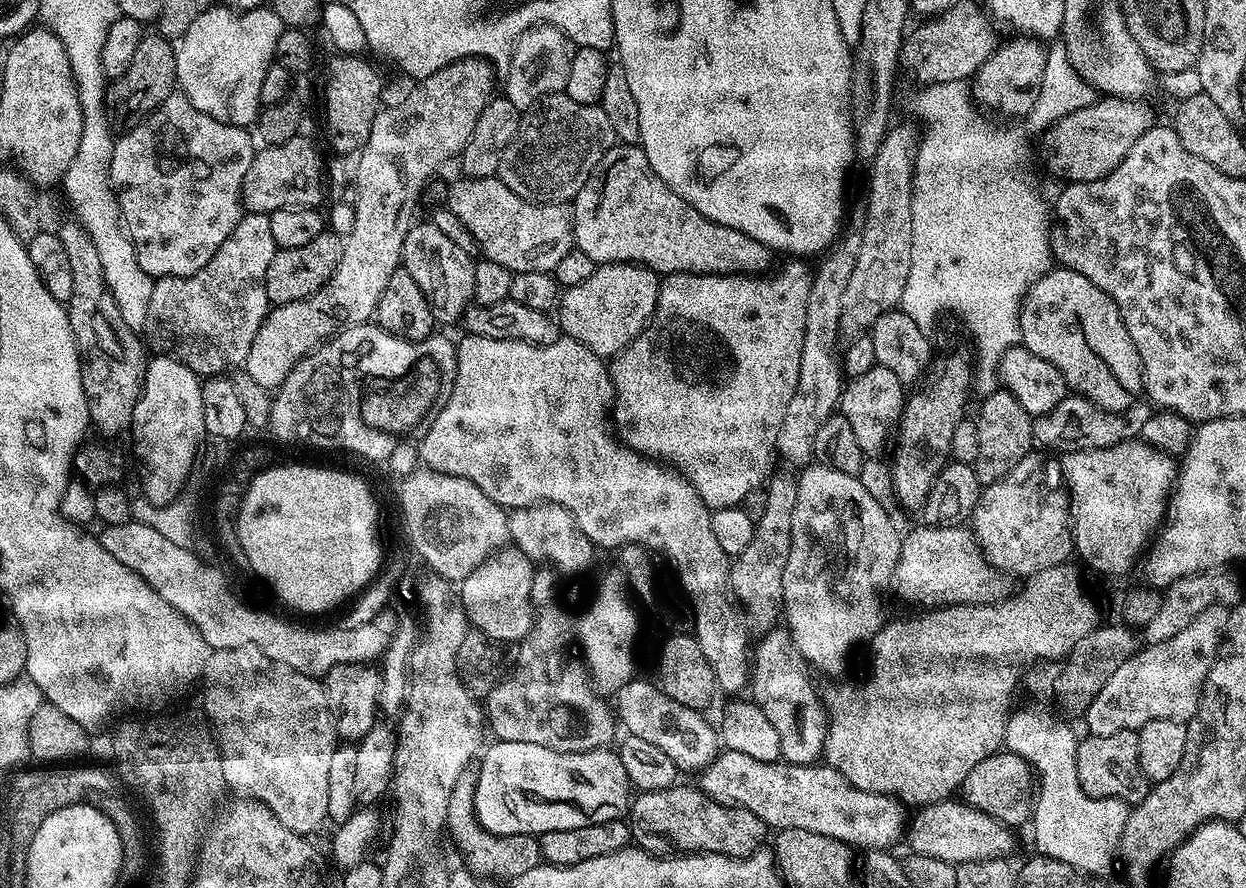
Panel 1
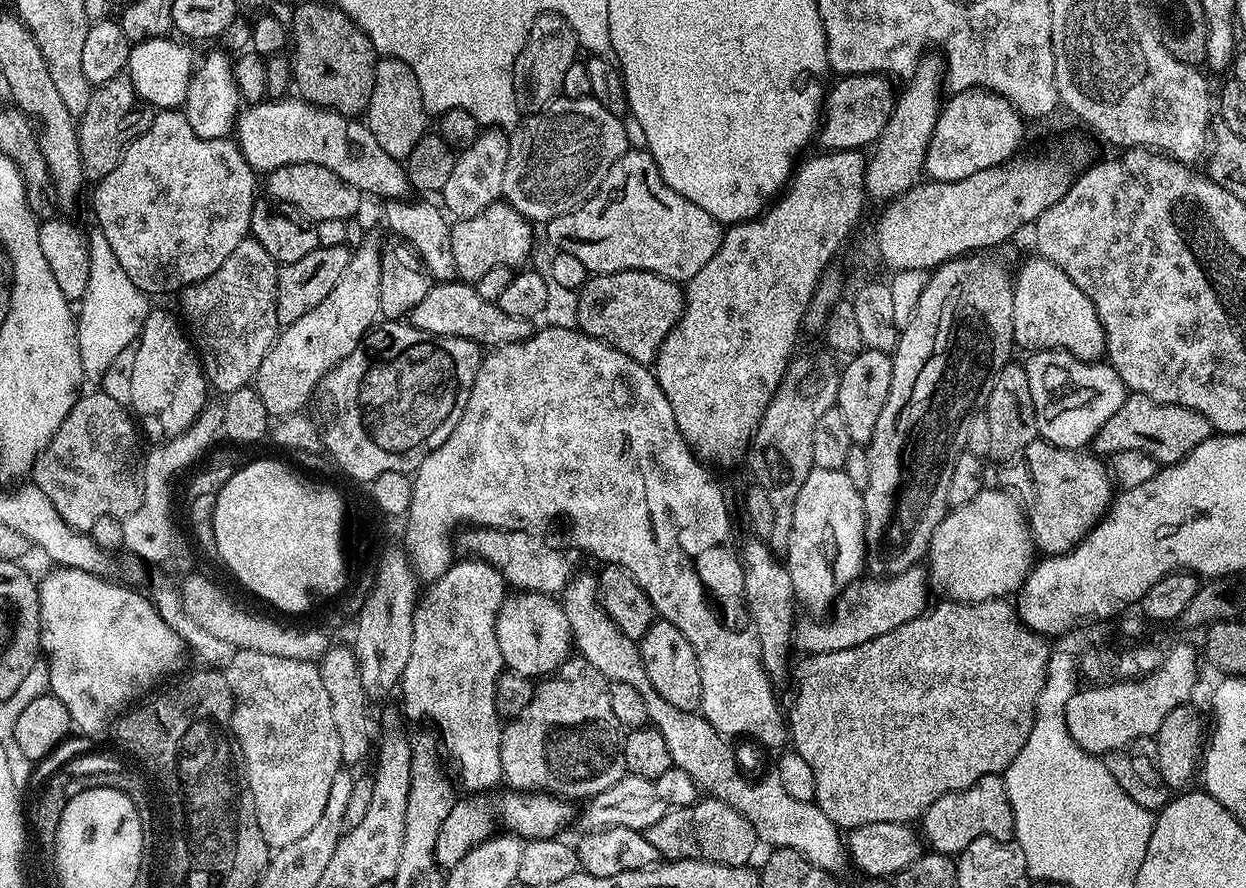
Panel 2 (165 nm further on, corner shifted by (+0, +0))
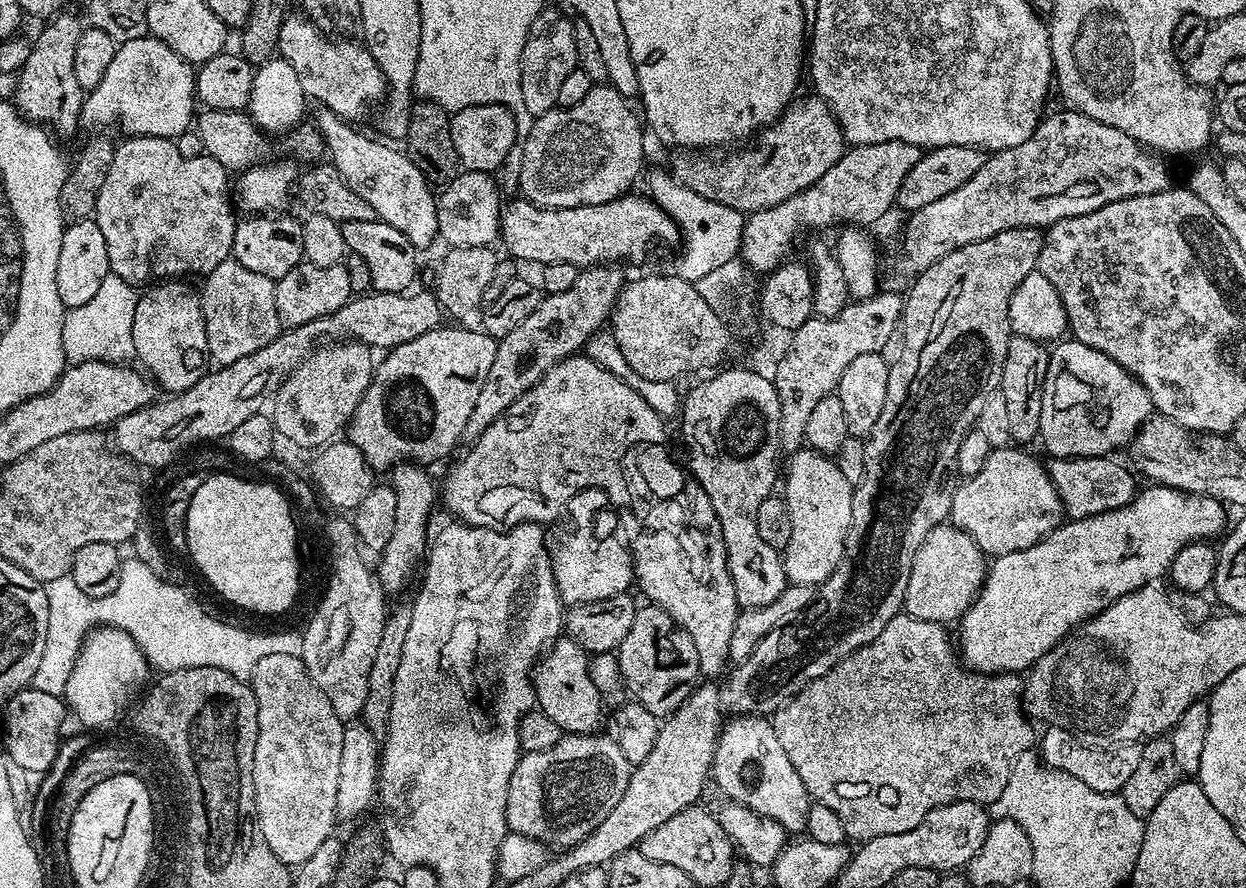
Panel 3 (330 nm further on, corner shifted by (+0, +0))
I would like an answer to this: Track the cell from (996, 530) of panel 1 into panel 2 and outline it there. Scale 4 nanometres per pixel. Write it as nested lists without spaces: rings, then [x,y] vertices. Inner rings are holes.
[[[985,486],[970,502],[955,505],[934,530],[932,541],[926,553],[926,571],[931,587],[945,592],[949,601],[957,604],[978,604],[987,600],[1008,598],[1019,593],[1024,580],[1032,570],[1038,556],[1035,540],[1028,528],[1021,501],[1015,495],[1003,492],[1000,488]]]

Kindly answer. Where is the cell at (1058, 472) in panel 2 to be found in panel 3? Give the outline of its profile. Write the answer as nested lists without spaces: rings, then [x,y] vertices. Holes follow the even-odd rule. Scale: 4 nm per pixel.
[[[1020,446],[994,448],[982,470],[960,483],[952,494],[951,523],[970,534],[988,558],[1034,546],[1059,528],[1066,516],[1047,467]]]

